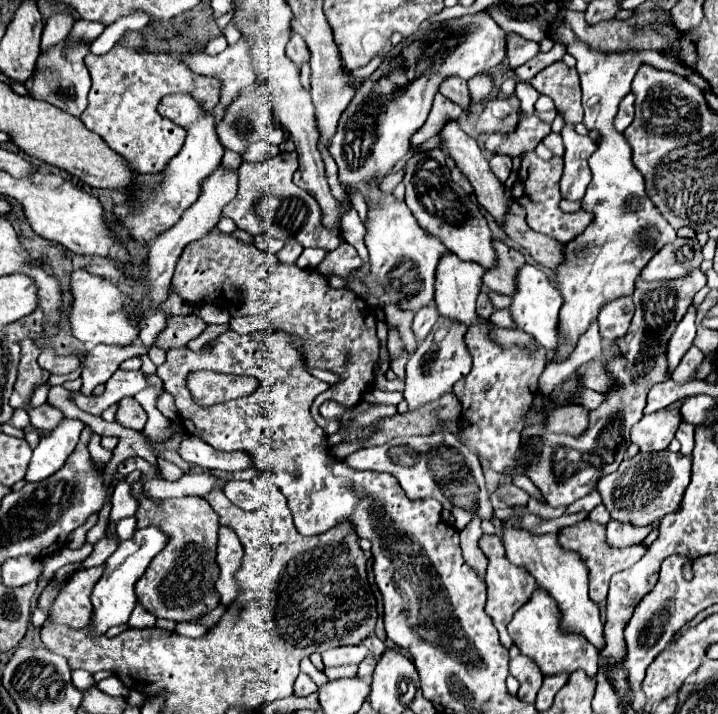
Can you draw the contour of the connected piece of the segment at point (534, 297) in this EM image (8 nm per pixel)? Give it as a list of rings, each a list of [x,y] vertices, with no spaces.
[[[522,264],[522,268],[516,274],[516,290],[512,294],[512,304],[510,304],[510,316],[514,324],[532,334],[546,350],[556,348],[556,324],[558,324],[558,310],[562,306],[562,298],[558,290],[552,286],[550,278],[538,270],[532,264]]]

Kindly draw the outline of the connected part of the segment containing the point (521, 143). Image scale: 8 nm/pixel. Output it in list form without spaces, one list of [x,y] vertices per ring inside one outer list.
[[[538,116],[530,118],[520,118],[520,124],[514,134],[504,136],[504,134],[492,134],[486,140],[486,150],[494,152],[504,152],[506,156],[514,158],[524,150],[534,150],[540,140],[550,132],[550,124],[542,122]]]

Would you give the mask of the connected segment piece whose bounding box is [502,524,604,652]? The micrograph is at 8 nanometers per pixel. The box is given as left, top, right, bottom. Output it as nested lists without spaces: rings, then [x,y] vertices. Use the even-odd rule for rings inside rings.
[[[506,524],[502,530],[502,542],[506,546],[506,556],[512,564],[526,568],[528,574],[536,580],[536,586],[544,590],[552,600],[556,602],[560,610],[560,630],[570,634],[584,636],[590,644],[598,648],[598,652],[604,650],[604,634],[602,634],[602,620],[598,606],[588,598],[588,570],[582,564],[580,556],[568,550],[562,550],[558,544],[556,534],[544,534],[534,536],[528,532],[522,532],[520,528]]]

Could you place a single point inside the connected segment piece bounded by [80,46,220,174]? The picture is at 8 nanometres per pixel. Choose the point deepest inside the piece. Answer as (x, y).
(127, 87)

